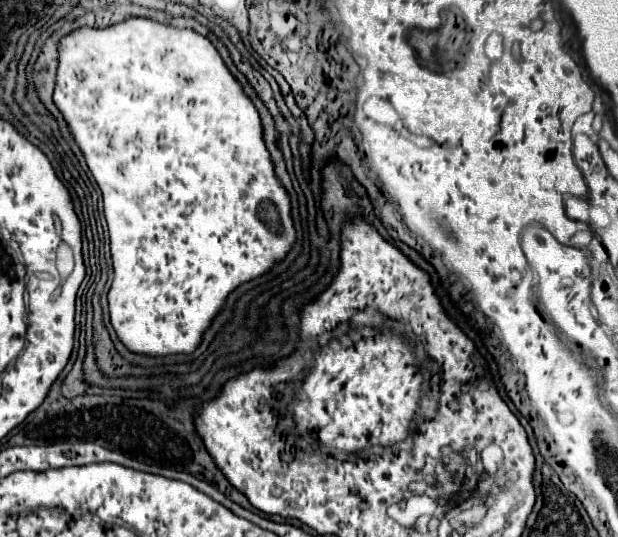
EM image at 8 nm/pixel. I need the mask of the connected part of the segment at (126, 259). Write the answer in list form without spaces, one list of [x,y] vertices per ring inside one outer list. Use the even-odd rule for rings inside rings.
[[[130,17],[118,25],[104,27],[104,29],[82,27],[66,35],[64,39],[60,39],[58,61],[60,65],[56,73],[54,103],[62,111],[66,123],[70,125],[70,131],[76,143],[80,145],[86,157],[86,163],[104,195],[104,215],[108,221],[112,259],[114,259],[114,281],[108,293],[112,327],[122,339],[122,343],[134,353],[146,353],[146,355],[192,353],[198,347],[202,333],[208,329],[214,315],[222,309],[228,293],[240,283],[266,273],[278,259],[286,255],[286,251],[290,249],[294,241],[294,227],[290,219],[290,199],[274,175],[270,153],[262,139],[260,115],[256,107],[252,105],[252,101],[242,93],[240,83],[236,83],[236,79],[230,75],[230,71],[222,63],[212,43],[206,37],[196,35],[192,29],[174,29],[170,25],[156,23],[144,17]],[[266,201],[276,207],[276,213],[280,219],[278,231],[268,229],[266,223],[258,217],[258,207]]]

